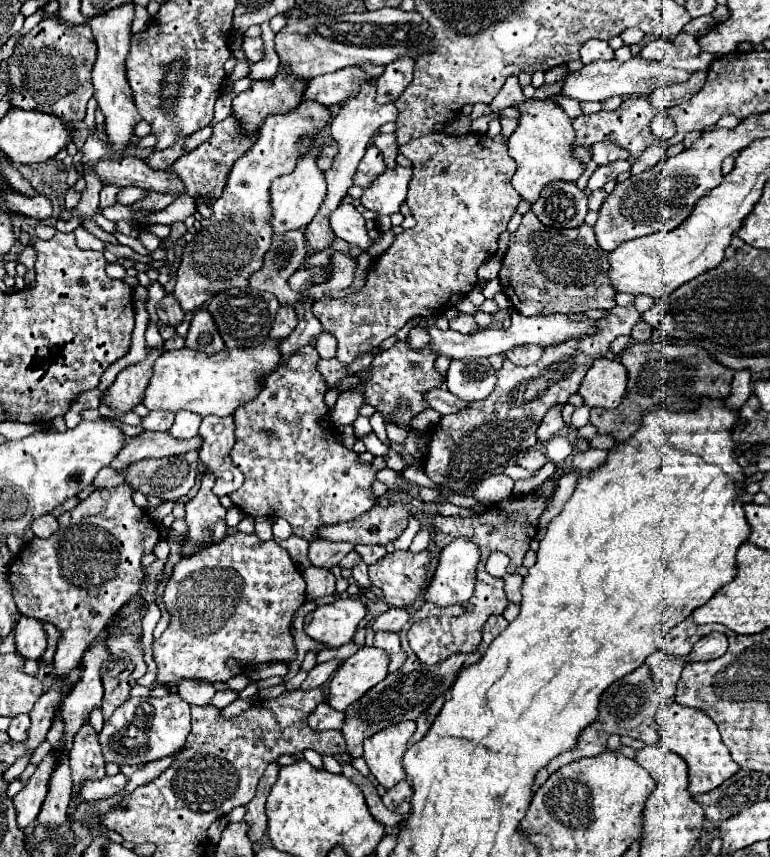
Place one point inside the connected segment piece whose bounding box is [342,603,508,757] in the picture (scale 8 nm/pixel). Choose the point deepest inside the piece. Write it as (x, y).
(405, 694)

